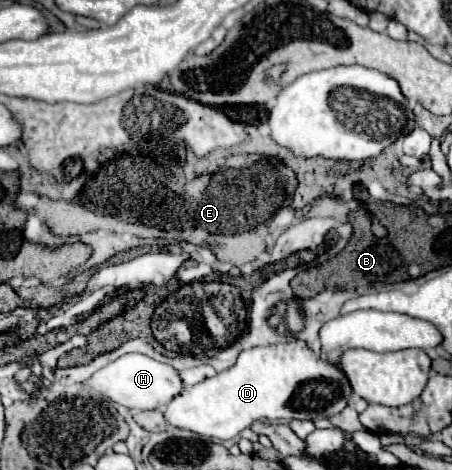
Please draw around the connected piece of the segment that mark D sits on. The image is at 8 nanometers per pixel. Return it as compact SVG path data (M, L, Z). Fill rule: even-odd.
M302 340L288 342L288 344L274 344L274 346L258 346L244 350L236 364L226 370L218 372L216 376L192 386L184 388L178 396L170 400L170 404L164 408L164 420L170 426L184 428L208 438L218 440L230 440L238 436L244 428L252 426L256 420L314 420L314 418L328 418L332 414L338 414L348 404L348 396L352 394L352 388L346 380L346 376L336 368L336 360L332 364L324 362L314 354Z

